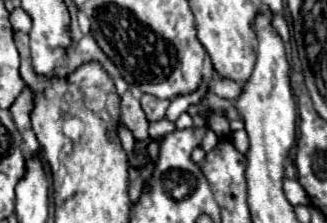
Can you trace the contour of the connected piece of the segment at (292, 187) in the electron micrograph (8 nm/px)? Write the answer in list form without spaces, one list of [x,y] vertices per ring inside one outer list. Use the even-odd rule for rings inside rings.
[[[286,179],[284,181],[284,193],[286,193],[286,199],[296,207],[296,205],[308,205],[308,195],[306,191],[302,189],[302,185],[296,181],[296,179]]]

